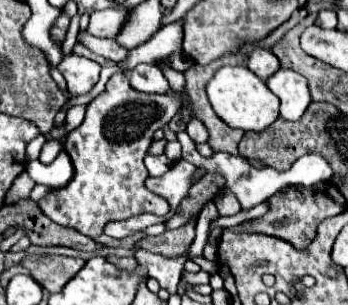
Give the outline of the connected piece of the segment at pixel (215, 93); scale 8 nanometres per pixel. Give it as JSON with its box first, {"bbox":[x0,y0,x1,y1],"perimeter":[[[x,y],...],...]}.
{"bbox":[206,66,280,130],"perimeter":[[[222,66],[206,84],[206,92],[214,112],[228,124],[240,130],[266,130],[278,118],[280,100],[272,90],[246,66]]]}

